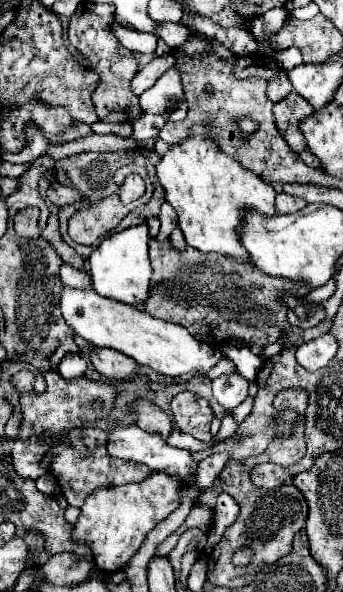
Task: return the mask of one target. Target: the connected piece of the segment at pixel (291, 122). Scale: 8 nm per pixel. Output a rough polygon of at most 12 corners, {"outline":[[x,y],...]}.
{"outline":[[297,92],[273,106],[275,124],[295,154],[305,150],[299,124],[311,104]]}

